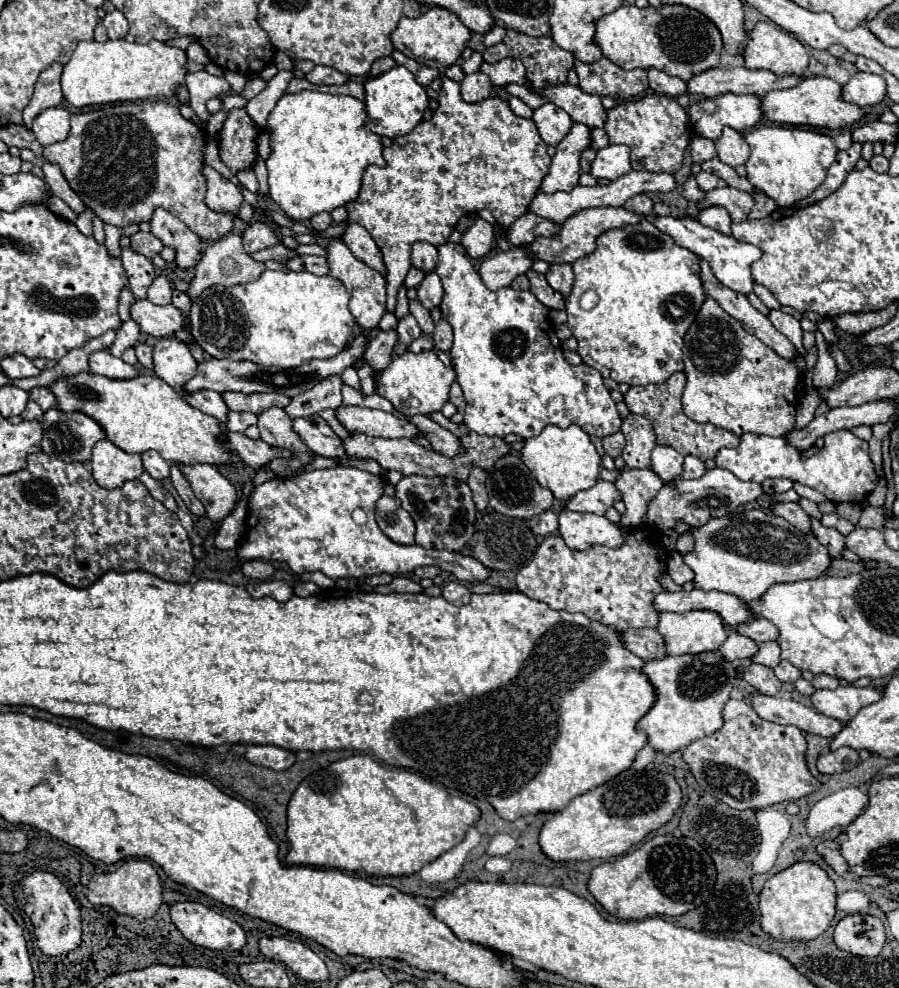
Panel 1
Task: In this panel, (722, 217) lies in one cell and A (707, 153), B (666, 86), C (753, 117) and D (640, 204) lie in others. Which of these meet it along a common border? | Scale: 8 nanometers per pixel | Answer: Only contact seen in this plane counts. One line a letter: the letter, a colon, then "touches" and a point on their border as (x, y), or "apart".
A: apart
B: apart
C: apart
D: apart

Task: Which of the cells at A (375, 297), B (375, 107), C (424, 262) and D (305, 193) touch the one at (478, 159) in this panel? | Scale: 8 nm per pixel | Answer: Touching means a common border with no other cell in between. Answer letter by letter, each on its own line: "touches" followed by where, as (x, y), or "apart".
A: touches (386, 292)
B: touches (409, 132)
C: touches (419, 241)
D: touches (363, 172)

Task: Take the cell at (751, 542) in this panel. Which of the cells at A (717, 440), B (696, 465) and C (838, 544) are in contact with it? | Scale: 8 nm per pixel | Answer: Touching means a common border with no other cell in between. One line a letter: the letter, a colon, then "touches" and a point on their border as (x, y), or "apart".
A: apart
B: apart
C: touches (822, 545)

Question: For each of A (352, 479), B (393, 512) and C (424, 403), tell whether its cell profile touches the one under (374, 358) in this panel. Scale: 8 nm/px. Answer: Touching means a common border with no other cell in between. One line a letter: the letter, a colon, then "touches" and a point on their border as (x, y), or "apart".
A: apart
B: apart
C: touches (385, 366)

